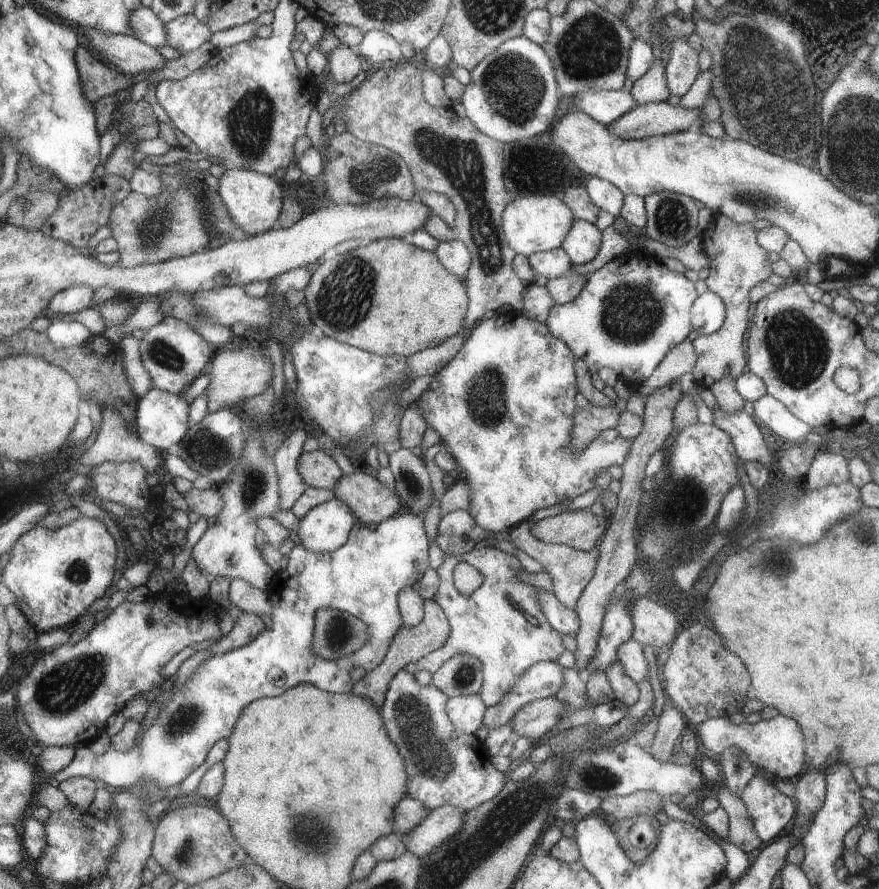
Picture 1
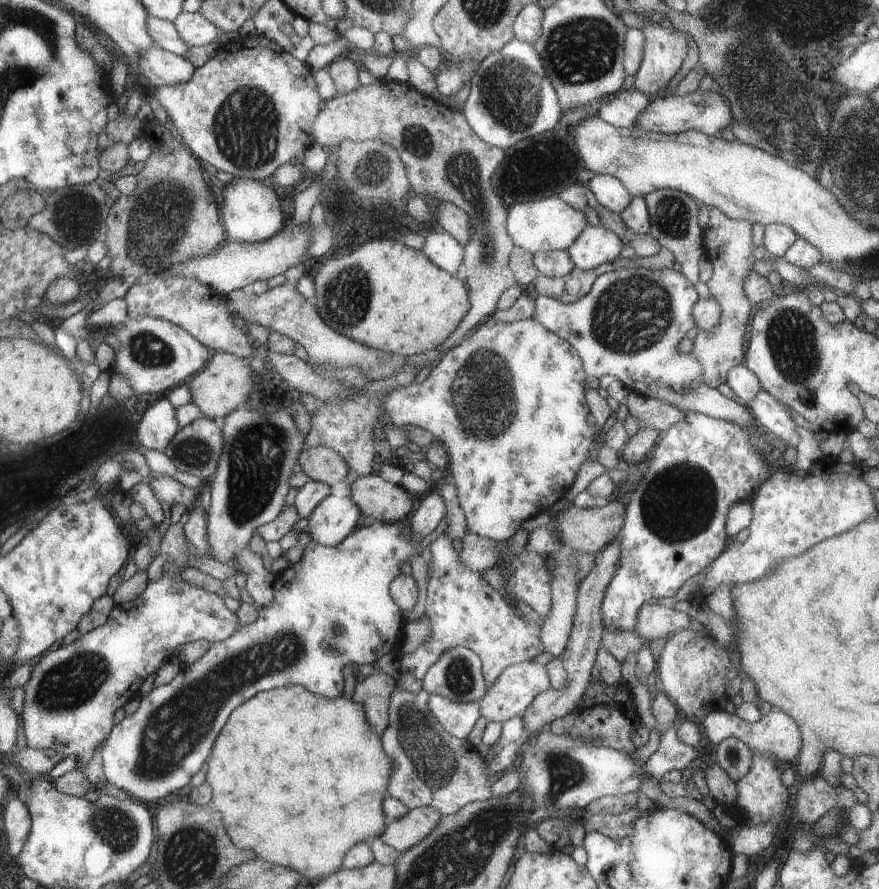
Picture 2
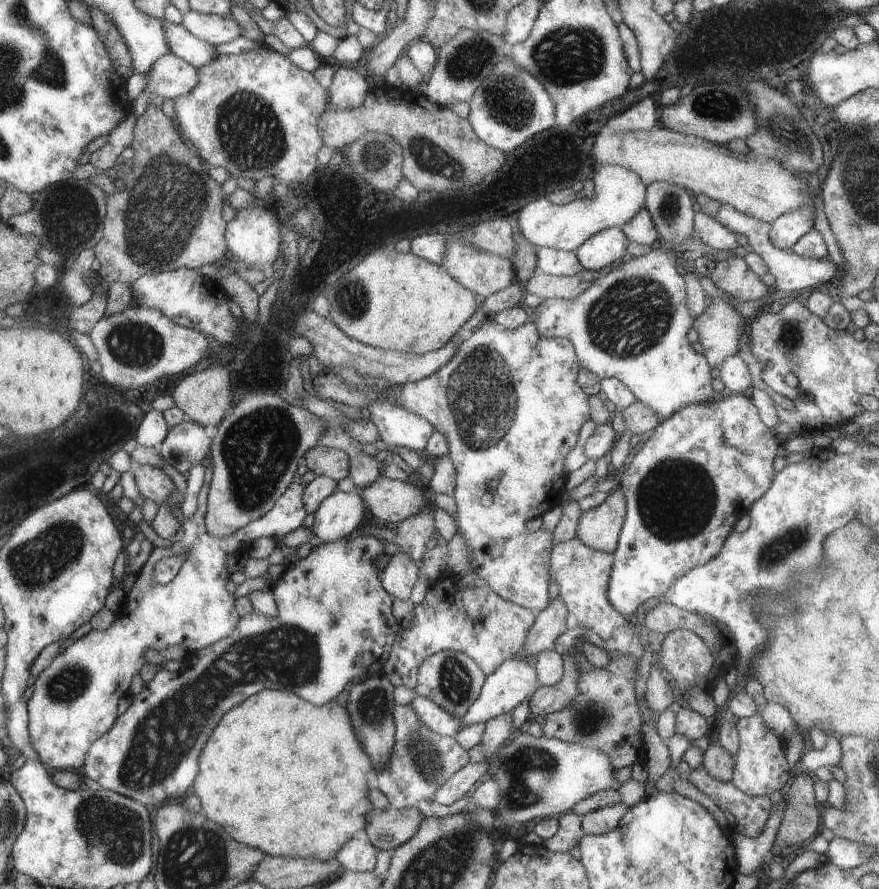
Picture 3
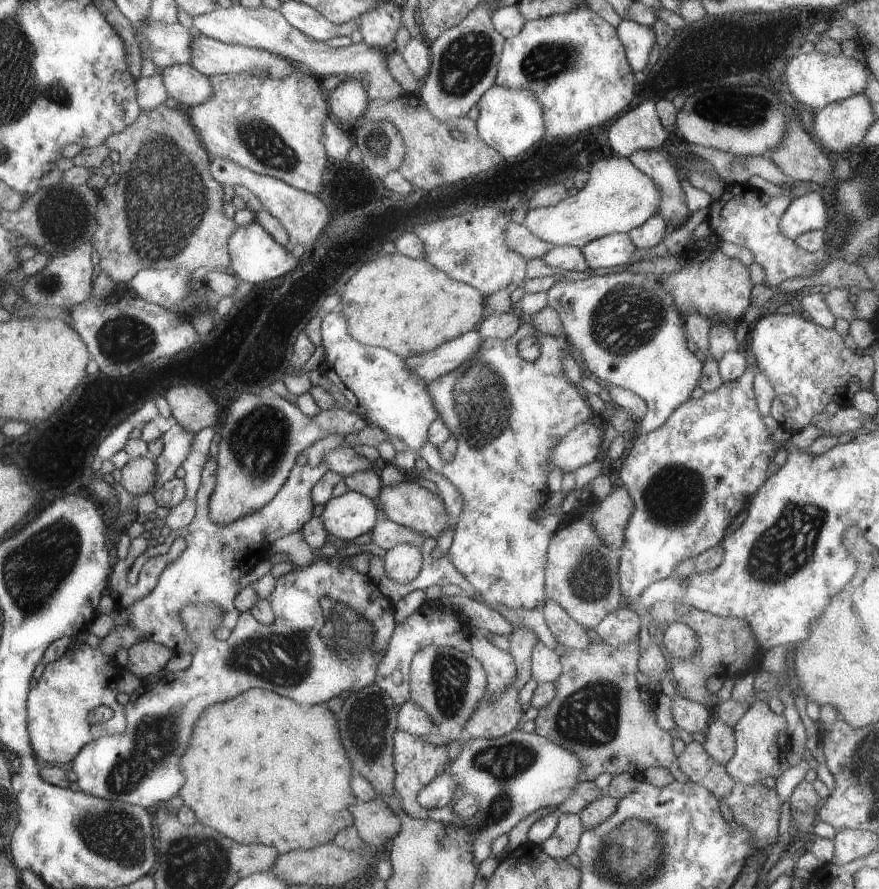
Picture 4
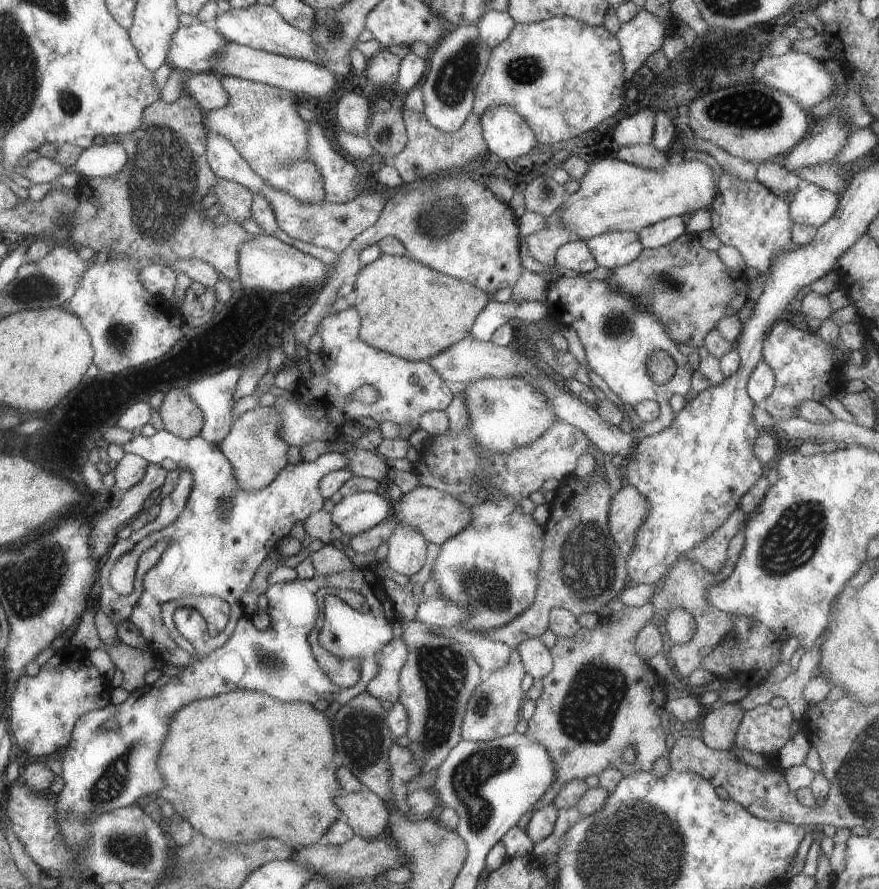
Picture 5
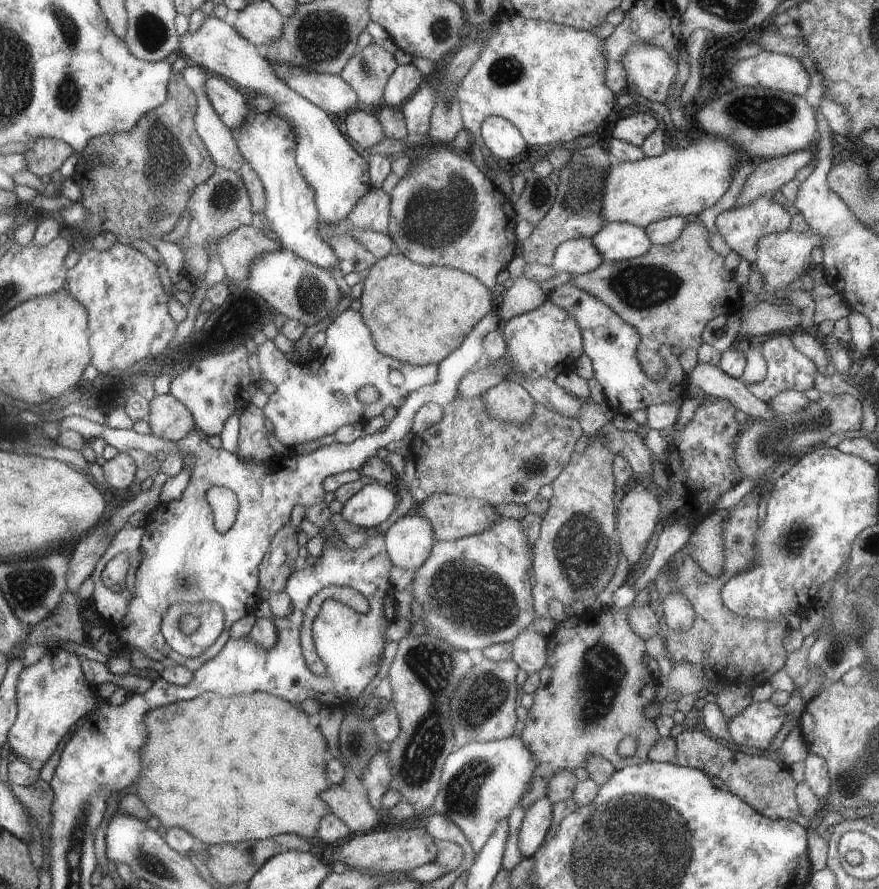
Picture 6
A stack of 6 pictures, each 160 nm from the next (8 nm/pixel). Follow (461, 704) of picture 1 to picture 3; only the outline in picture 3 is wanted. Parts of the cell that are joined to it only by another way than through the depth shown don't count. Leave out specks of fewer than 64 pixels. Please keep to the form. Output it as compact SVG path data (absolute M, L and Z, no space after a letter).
M416 696L410 706L418 714L420 722L430 728L432 732L444 737L456 737L462 730L462 720L454 714L448 714L444 708L440 708L436 702L424 696Z

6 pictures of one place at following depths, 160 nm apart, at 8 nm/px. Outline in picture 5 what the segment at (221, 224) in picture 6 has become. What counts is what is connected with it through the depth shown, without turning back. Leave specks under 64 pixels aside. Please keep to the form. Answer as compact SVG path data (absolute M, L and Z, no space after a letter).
M218 178L209 193L218 197L217 203L222 206L220 213L228 216L230 221L242 224L246 218L251 218L254 207L254 196L251 189L244 185Z

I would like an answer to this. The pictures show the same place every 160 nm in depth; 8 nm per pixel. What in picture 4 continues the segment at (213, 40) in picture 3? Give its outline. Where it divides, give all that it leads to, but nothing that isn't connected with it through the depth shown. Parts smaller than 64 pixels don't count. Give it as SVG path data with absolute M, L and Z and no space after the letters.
M232 4L228 8L218 8L193 17L193 27L198 34L216 39L231 45L242 45L253 49L262 49L279 55L288 60L299 62L306 66L306 71L321 79L327 76L366 74L368 76L368 96L370 99L394 100L406 94L390 74L387 65L389 49L370 48L364 41L352 42L347 47L332 47L322 41L315 41L294 28L278 10L258 7L249 9L243 5Z

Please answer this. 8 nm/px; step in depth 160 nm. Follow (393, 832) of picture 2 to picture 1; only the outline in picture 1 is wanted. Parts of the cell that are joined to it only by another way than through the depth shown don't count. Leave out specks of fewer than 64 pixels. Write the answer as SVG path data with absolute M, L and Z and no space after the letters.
M454 805L430 809L430 814L406 836L402 842L408 852L423 858L438 846L446 844L464 826L464 812Z

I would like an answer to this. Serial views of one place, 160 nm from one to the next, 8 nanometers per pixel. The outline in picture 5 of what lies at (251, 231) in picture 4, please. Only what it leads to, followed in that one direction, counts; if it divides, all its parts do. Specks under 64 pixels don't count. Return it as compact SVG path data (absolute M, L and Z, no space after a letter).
M266 234L253 235L239 248L239 280L244 288L258 288L267 291L286 292L298 285L324 286L328 279L329 266L312 255L286 246L280 239Z

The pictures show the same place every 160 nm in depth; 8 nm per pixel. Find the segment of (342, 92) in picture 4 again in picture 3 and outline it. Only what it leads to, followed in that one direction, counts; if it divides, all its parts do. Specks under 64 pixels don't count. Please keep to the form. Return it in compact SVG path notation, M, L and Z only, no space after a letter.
M337 65L332 85L328 88L334 108L358 108L370 91L367 79L352 68Z

